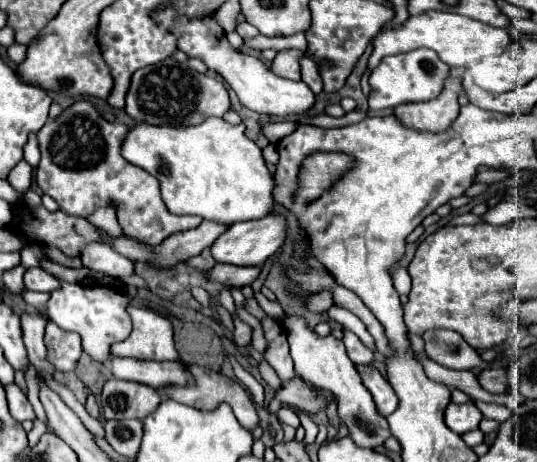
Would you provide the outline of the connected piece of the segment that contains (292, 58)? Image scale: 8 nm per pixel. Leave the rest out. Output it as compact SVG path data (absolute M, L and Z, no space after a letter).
M280 51L274 61L272 61L272 67L270 71L278 77L284 77L284 79L290 79L290 81L300 81L300 65L298 65L298 57L302 57L300 51Z

